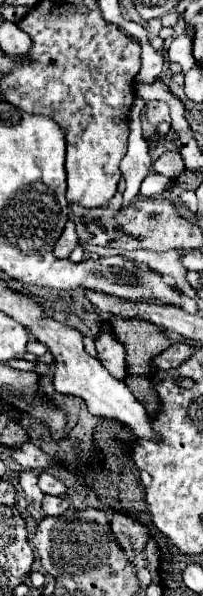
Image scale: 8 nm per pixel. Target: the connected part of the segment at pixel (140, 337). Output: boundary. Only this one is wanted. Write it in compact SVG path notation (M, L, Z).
M110 317L106 323L126 349L126 375L144 375L150 369L150 361L170 347L166 331L150 321Z

